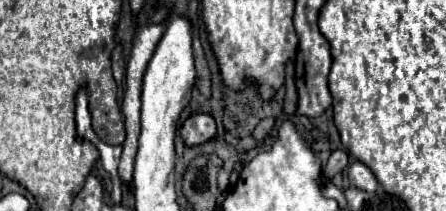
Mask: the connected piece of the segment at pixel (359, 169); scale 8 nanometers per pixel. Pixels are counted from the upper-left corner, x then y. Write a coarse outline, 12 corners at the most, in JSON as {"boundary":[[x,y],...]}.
{"boundary":[[351,161],[349,181],[363,191],[379,185],[373,171],[361,161]]}

